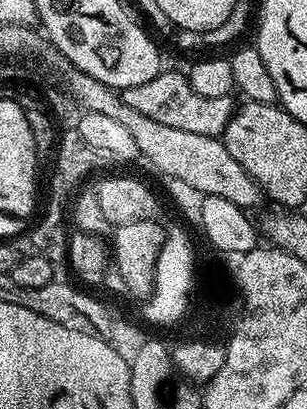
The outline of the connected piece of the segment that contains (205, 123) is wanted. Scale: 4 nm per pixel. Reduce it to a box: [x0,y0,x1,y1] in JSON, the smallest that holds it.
[120,71,236,138]

